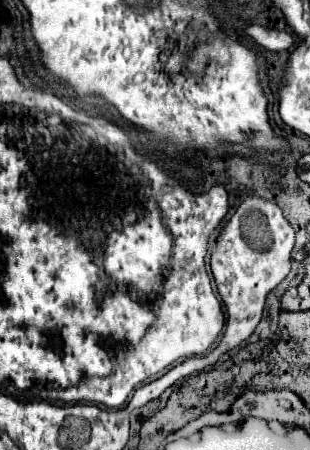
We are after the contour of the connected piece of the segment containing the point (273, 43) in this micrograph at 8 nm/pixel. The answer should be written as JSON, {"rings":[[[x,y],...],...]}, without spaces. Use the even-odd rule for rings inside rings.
{"rings":[[[250,25],[246,33],[264,49],[268,51],[286,51],[294,45],[294,37],[286,31],[276,31],[276,29],[266,29],[260,25]]]}

